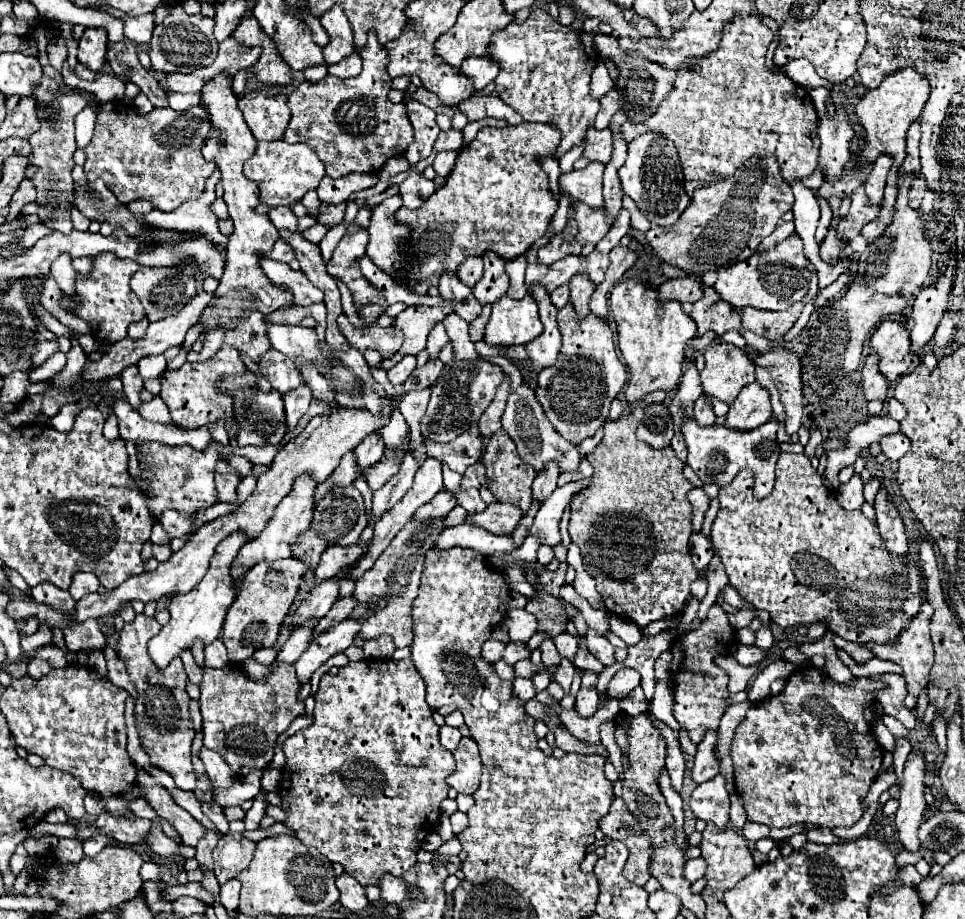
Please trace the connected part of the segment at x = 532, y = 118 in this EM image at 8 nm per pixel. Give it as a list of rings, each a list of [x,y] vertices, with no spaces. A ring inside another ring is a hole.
[[[537,8],[529,14],[529,18],[523,24],[511,22],[509,26],[497,30],[491,38],[487,54],[491,58],[495,58],[501,68],[499,76],[495,78],[499,98],[505,104],[509,104],[515,112],[519,112],[525,122],[545,122],[545,124],[553,124],[561,130],[563,138],[561,138],[561,144],[555,152],[555,158],[561,158],[567,150],[571,150],[571,146],[575,146],[583,140],[587,128],[593,124],[593,120],[599,112],[599,100],[591,98],[591,94],[589,94],[591,72],[599,62],[597,46],[593,46],[591,34],[565,28],[555,18],[551,18],[547,10]],[[531,66],[535,66],[535,72],[529,70]]]

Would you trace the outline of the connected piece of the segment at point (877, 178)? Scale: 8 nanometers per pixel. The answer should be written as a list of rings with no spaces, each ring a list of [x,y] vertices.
[[[881,154],[881,158],[875,160],[873,170],[867,176],[865,190],[867,190],[867,196],[871,198],[873,204],[879,204],[883,198],[885,180],[887,180],[887,172],[891,170],[891,166],[893,166],[893,158],[889,158],[889,154]]]

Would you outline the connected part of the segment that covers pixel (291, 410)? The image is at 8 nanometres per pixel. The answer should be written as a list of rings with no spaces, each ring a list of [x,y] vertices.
[[[303,384],[297,390],[289,390],[289,394],[283,394],[289,430],[293,430],[297,426],[297,420],[307,412],[311,398],[313,398],[313,394],[311,394],[309,386],[303,386]]]

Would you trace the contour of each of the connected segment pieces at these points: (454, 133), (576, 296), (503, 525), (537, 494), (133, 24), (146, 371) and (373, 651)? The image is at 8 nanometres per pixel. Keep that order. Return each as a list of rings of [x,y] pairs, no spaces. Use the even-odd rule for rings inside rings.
[[[449,128],[447,132],[441,132],[435,142],[435,152],[441,150],[461,150],[463,146],[463,132],[457,128]]]
[[[579,272],[571,278],[569,286],[571,286],[571,302],[573,302],[579,318],[585,318],[591,312],[589,310],[589,298],[595,290],[595,284],[591,282],[591,278],[585,272]]]
[[[489,504],[487,510],[475,514],[475,516],[467,516],[467,524],[475,524],[481,526],[485,530],[489,530],[491,534],[509,534],[515,530],[515,526],[519,524],[519,520],[525,516],[525,512],[513,504]]]
[[[549,462],[549,466],[545,466],[545,470],[541,470],[541,474],[537,474],[533,482],[533,498],[537,500],[549,498],[549,494],[557,488],[559,474],[561,470],[557,470],[557,462]]]
[[[100,5],[99,7],[94,7],[94,9],[117,16],[117,18],[123,18],[125,20],[125,36],[133,44],[141,44],[143,46],[143,44],[147,44],[151,40],[151,34],[153,34],[153,28],[155,28],[153,14],[145,14],[145,16],[133,18],[133,16],[127,16],[125,12],[119,12],[119,10],[107,5]]]
[[[147,356],[145,360],[141,360],[139,364],[139,374],[143,380],[149,380],[149,378],[161,378],[163,372],[165,372],[165,366],[167,366],[167,360],[165,356]]]
[[[371,638],[363,644],[365,658],[391,658],[395,652],[391,638]]]

